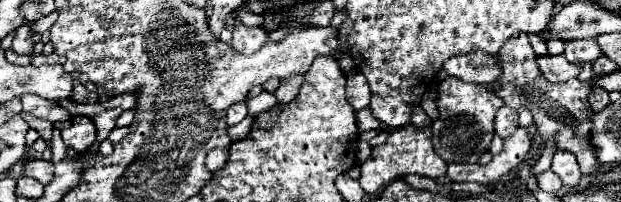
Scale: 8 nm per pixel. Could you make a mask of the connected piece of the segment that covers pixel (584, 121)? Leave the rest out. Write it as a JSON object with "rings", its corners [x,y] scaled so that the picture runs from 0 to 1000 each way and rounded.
{"rings":[[[829,173],[826,193],[820,193],[820,213],[813,213],[813,233],[804,252],[804,282],[807,282],[807,322],[810,322],[810,371],[804,401],[797,401],[797,450],[800,450],[800,470],[807,470],[813,520],[826,530],[826,540],[852,530],[874,698],[881,698],[884,678],[894,668],[897,728],[916,738],[929,777],[936,847],[942,866],[958,856],[965,817],[958,787],[958,748],[948,708],[955,550],[945,500],[955,421],[939,411],[932,391],[916,391],[910,411],[884,411],[865,332],[865,272],[852,223],[849,173]]]}

